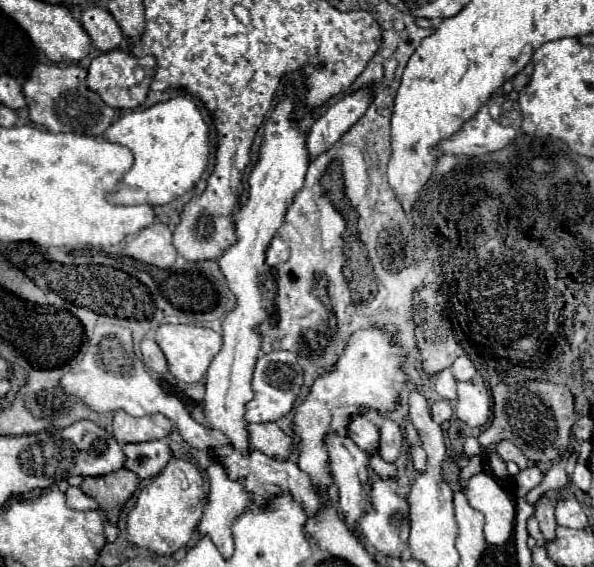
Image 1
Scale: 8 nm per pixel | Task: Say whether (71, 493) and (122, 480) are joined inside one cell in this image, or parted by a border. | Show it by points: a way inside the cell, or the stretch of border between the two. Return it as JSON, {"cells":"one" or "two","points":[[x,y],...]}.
{"cells":"two","points":[[80,487],[82,489],[82,492],[84,492],[86,496],[90,496],[90,498],[93,498],[98,503],[99,509]]}

